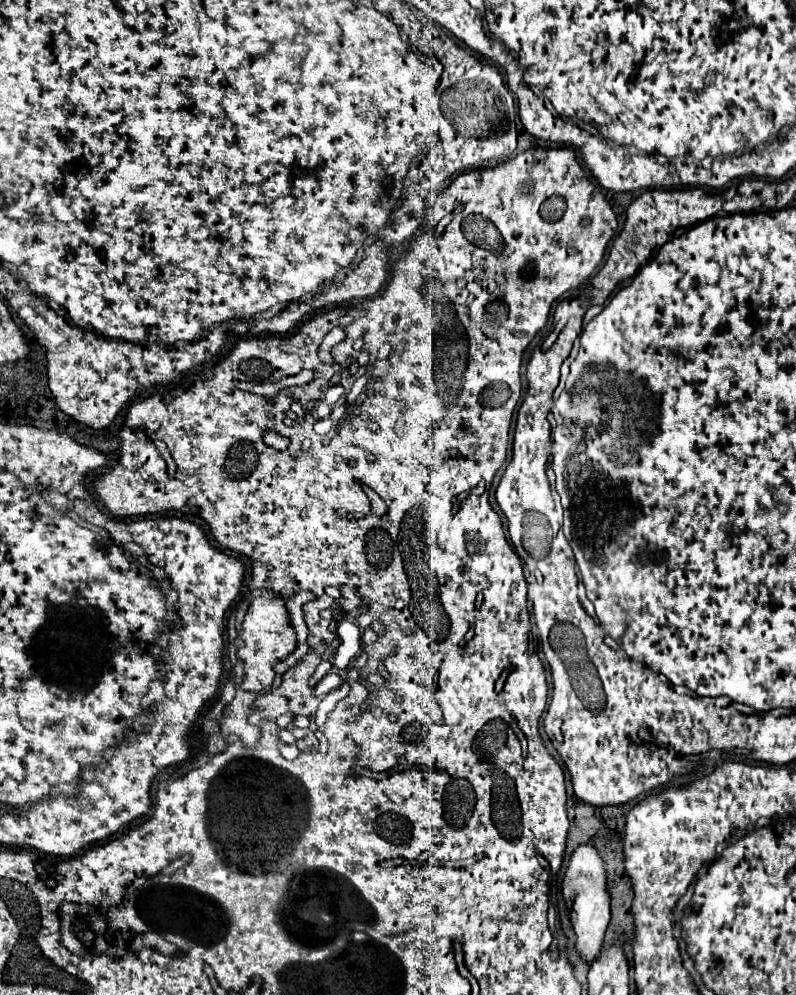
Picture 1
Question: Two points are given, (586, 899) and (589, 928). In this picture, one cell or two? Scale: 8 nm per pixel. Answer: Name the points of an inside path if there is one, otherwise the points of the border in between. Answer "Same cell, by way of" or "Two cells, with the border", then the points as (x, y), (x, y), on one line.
Same cell, by way of (586, 914)

